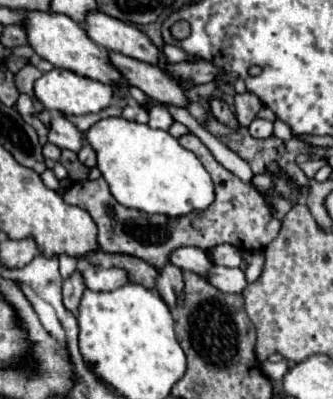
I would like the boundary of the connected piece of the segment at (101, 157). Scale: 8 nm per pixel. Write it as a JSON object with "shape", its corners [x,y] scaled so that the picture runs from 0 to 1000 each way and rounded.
{"shape":[[[375,293],[291,303],[255,333],[255,353],[291,383],[291,424],[327,459],[333,489],[369,519],[417,524],[447,539],[556,539],[640,509],[640,459],[604,404],[538,363],[502,328],[453,323]]]}

